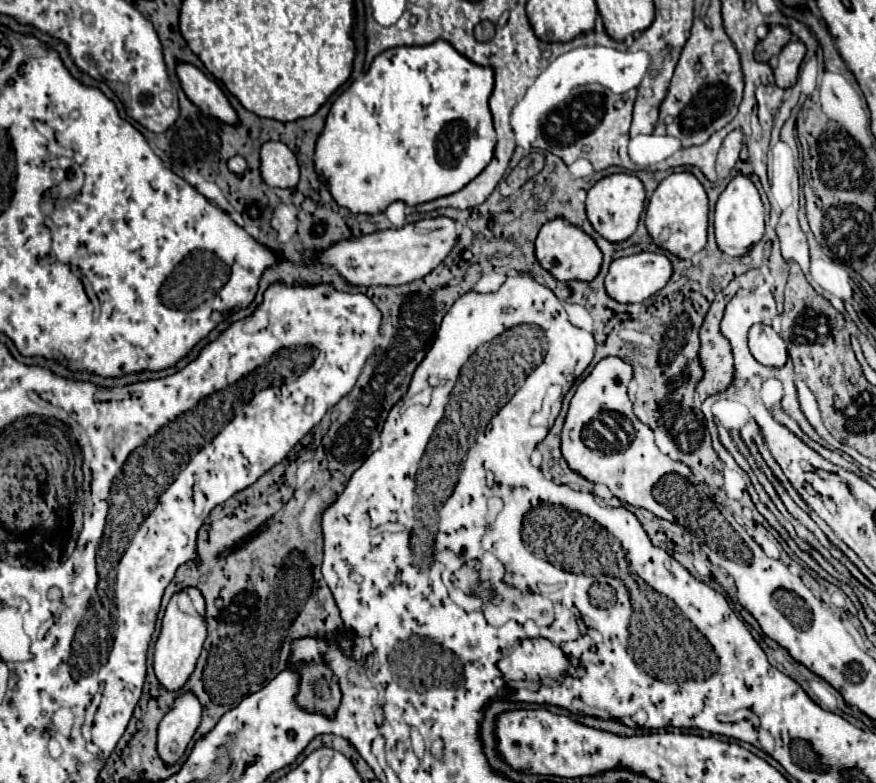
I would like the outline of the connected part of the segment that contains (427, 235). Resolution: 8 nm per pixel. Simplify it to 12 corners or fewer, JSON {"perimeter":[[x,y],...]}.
{"perimeter":[[432,217],[332,245],[320,261],[354,285],[404,285],[458,243]]}

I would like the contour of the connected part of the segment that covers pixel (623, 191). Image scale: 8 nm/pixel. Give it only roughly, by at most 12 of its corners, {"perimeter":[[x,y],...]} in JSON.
{"perimeter":[[612,173],[588,191],[586,213],[604,239],[636,231],[646,189]]}

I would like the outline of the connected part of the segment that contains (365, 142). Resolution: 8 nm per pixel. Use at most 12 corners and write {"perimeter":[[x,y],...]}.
{"perimeter":[[392,47],[332,105],[338,205],[466,187],[494,157],[494,69]]}

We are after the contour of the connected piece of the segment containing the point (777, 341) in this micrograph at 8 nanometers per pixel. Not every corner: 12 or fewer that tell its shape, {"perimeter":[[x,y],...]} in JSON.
{"perimeter":[[754,325],[750,353],[762,365],[782,367],[788,351],[770,325]]}

